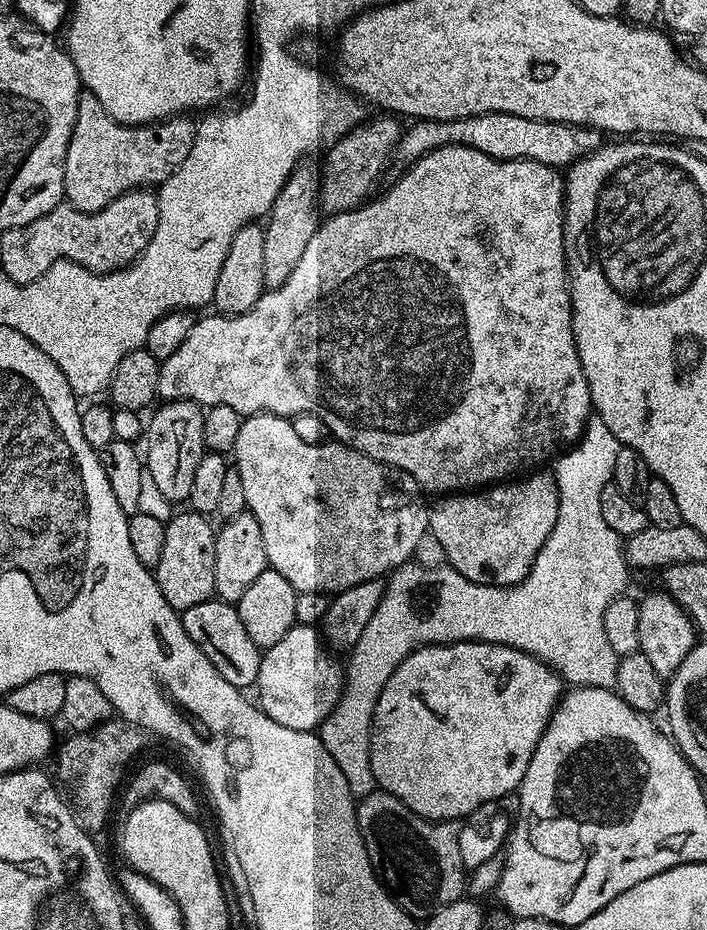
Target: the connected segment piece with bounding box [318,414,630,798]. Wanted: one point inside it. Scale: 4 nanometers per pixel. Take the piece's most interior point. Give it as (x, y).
(555, 615)

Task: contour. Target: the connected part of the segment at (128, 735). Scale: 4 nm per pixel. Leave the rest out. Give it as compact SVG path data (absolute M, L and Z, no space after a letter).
M113 718L91 732L77 732L69 737L61 746L60 753L59 748L55 753L56 768L64 783L63 791L66 793L72 817L85 832L96 834L107 822L108 815L112 812L112 803L118 800L118 793L126 780L124 771L127 770L128 763L144 748L146 733L135 724Z

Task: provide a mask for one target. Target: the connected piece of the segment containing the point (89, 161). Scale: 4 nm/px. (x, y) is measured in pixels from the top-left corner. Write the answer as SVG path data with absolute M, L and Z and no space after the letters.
M81 91L70 146L64 163L64 200L77 212L100 212L110 202L133 190L144 190L163 184L174 169L190 154L198 135L188 118L172 118L155 126L125 126L110 118L92 92Z

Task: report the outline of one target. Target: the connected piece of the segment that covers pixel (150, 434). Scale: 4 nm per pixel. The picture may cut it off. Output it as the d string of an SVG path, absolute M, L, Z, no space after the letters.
M172 398L149 419L146 424L146 441L148 440L148 456L146 452L146 470L150 478L173 502L187 501L190 485L194 482L194 474L198 471L198 462L206 455L204 447L204 413L195 399Z

